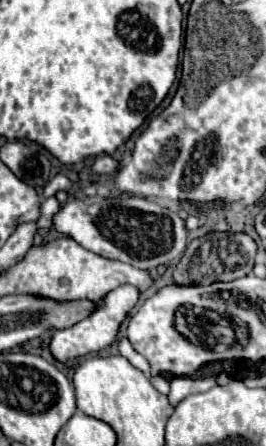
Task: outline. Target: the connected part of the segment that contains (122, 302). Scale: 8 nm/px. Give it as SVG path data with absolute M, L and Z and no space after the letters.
M121 285L117 287L115 291L111 291L105 301L107 305L99 305L95 309L95 313L91 317L87 317L85 321L69 327L69 329L63 329L63 331L55 331L53 337L51 337L51 353L55 359L63 361L63 363L69 363L71 359L77 359L81 355L87 355L87 353L95 353L95 351L101 351L105 347L109 347L113 341L115 341L115 335L117 335L117 329L121 325L121 321L125 319L125 315L129 313L129 309L137 303L139 299L139 289L133 287L133 285Z

